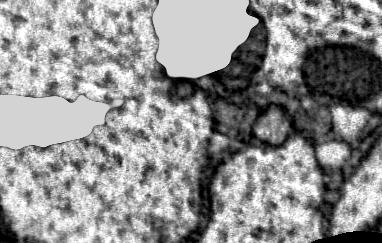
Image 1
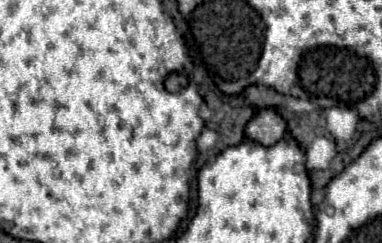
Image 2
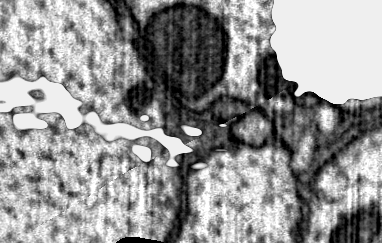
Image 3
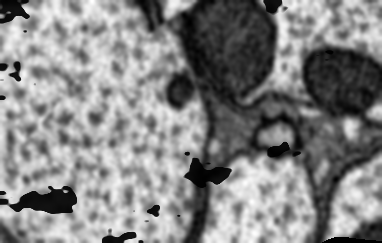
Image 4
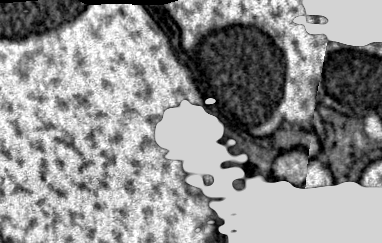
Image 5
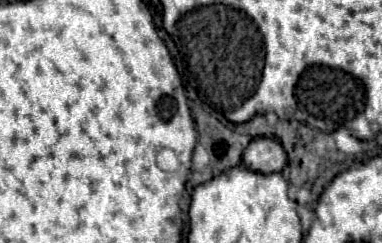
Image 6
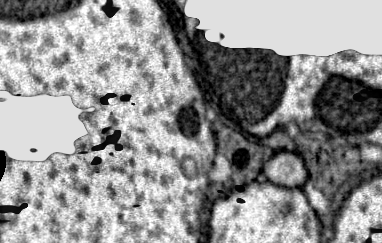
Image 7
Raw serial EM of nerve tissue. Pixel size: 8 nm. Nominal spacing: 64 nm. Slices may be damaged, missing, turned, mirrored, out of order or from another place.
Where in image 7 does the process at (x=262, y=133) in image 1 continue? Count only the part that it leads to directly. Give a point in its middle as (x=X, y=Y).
(x=287, y=169)

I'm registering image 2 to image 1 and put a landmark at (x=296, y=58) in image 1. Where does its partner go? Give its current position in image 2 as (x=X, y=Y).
(x=294, y=54)

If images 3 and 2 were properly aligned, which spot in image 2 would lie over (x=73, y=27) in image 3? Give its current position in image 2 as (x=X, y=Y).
(x=113, y=7)

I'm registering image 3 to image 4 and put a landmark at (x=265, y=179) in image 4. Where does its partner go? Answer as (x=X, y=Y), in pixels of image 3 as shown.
(x=240, y=177)

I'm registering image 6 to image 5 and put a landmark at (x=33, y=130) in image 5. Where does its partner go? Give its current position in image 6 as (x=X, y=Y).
(x=10, y=92)

